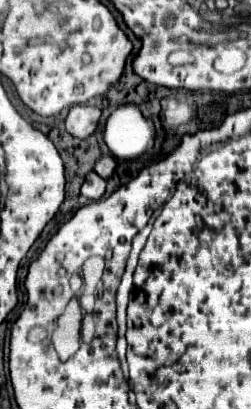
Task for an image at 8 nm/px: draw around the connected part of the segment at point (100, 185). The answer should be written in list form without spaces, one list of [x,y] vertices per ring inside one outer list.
[[[90,172],[86,176],[86,182],[82,184],[82,196],[86,196],[88,200],[100,200],[104,190],[106,190],[106,180],[100,178],[96,172]]]

